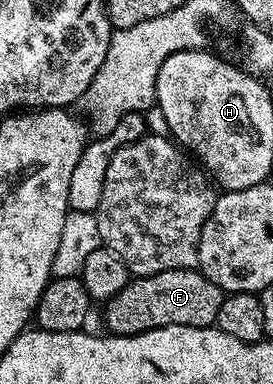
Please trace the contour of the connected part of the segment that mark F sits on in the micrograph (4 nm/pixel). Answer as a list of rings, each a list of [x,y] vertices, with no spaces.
[[[195,268],[165,270],[152,276],[131,279],[112,300],[102,305],[103,320],[117,336],[132,336],[165,326],[212,327],[225,293]]]

